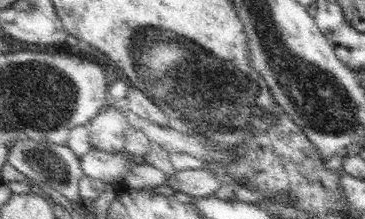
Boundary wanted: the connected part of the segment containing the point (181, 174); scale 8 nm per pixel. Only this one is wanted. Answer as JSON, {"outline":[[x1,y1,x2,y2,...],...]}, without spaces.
{"outline":[[204,169,179,170,165,180,174,192,184,192,193,197,207,197,215,194,220,188,220,182,214,175]]}

